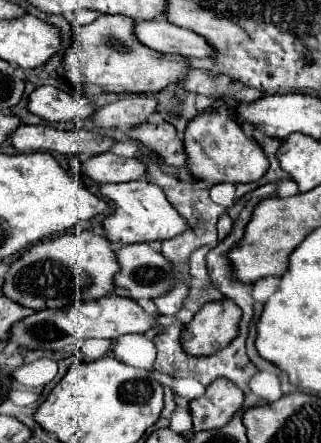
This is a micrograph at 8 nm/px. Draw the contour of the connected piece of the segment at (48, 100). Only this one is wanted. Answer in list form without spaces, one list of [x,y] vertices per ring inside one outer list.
[[[40,86],[28,96],[28,112],[40,116],[46,122],[66,122],[74,118],[90,118],[94,106],[88,100],[66,94],[54,86]]]

